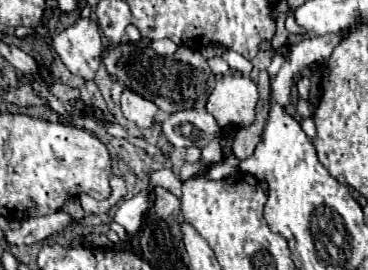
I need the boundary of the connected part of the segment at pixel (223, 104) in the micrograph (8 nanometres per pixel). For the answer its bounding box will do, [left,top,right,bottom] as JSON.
[206,74,258,126]

